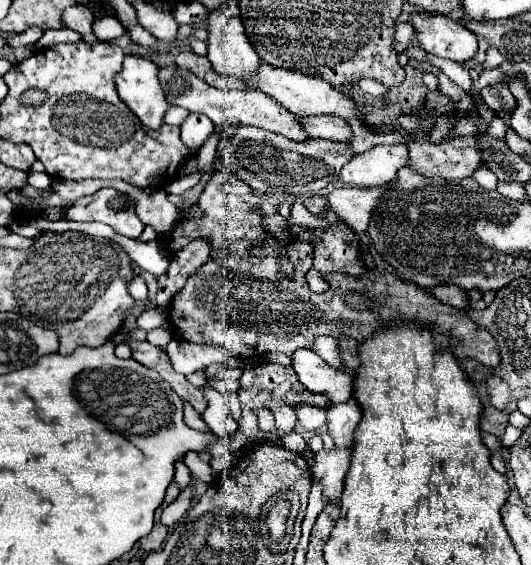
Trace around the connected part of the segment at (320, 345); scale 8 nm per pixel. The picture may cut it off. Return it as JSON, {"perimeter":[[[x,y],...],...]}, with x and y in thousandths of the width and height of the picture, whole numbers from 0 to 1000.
{"perimeter":[[[597,595],[589,605],[589,623],[601,627],[616,644],[623,644],[627,651],[646,655],[646,637],[642,637],[642,623],[635,616],[635,598],[623,595]]]}

